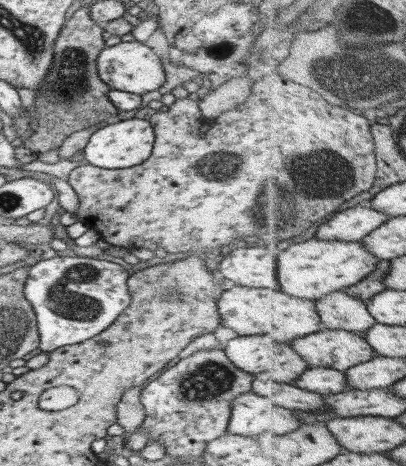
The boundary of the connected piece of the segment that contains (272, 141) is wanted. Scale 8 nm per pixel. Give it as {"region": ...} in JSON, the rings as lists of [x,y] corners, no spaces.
{"region":[[[284,64],[267,66],[258,71],[248,98],[215,117],[209,122],[207,131],[200,131],[200,125],[205,122],[207,120],[200,114],[197,101],[175,98],[167,111],[157,111],[149,118],[154,143],[148,159],[133,168],[114,170],[98,168],[85,162],[80,163],[78,167],[69,172],[67,180],[78,199],[78,209],[74,217],[87,228],[94,229],[98,237],[110,245],[125,248],[144,247],[152,251],[161,247],[166,253],[188,253],[188,251],[200,251],[204,247],[212,249],[218,245],[226,245],[230,243],[230,237],[234,241],[244,235],[254,237],[254,233],[266,233],[266,237],[274,237],[274,233],[278,233],[278,237],[290,237],[290,233],[302,233],[302,229],[306,229],[314,221],[327,221],[338,211],[345,210],[351,197],[358,197],[359,193],[367,193],[373,187],[374,180],[377,179],[378,145],[366,114],[358,115],[348,109],[336,107],[329,100],[324,99],[320,93],[316,93],[314,89],[294,83]]]}

